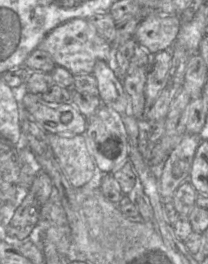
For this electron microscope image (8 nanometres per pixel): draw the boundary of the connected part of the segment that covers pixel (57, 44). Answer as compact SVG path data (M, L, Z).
M72 19L59 25L46 35L38 48L48 52L56 66L66 68L74 76L92 74L98 60L113 65L115 51L115 47L101 37L87 19Z

